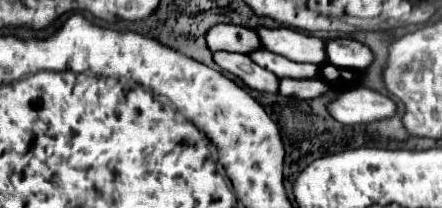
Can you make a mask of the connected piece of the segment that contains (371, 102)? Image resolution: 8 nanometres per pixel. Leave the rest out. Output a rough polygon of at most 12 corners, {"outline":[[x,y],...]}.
{"outline":[[366,87],[336,93],[328,113],[342,125],[392,117],[390,97]]}

